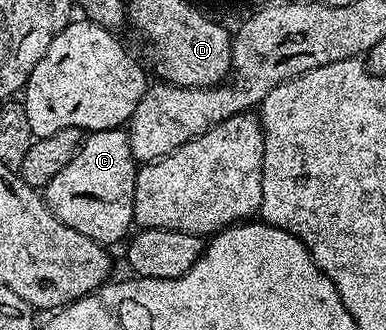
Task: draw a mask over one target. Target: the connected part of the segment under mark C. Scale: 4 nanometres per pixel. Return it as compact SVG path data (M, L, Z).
M127 129L94 130L81 141L74 160L43 187L42 197L52 215L62 224L74 228L74 232L82 232L82 236L90 236L96 242L123 243L134 226L137 169Z

